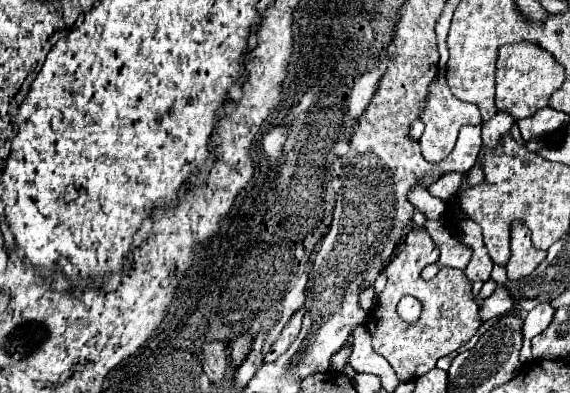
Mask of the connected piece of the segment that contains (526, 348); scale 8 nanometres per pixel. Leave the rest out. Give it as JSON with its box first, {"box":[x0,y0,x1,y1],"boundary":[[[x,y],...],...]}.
{"box":[520,303,554,363],"boundary":[[[544,303],[544,305],[538,305],[534,311],[530,311],[524,319],[524,345],[522,345],[522,351],[520,351],[520,361],[526,363],[528,359],[532,359],[532,353],[530,353],[530,339],[538,333],[542,333],[550,321],[554,317],[554,307],[550,303]]]}

